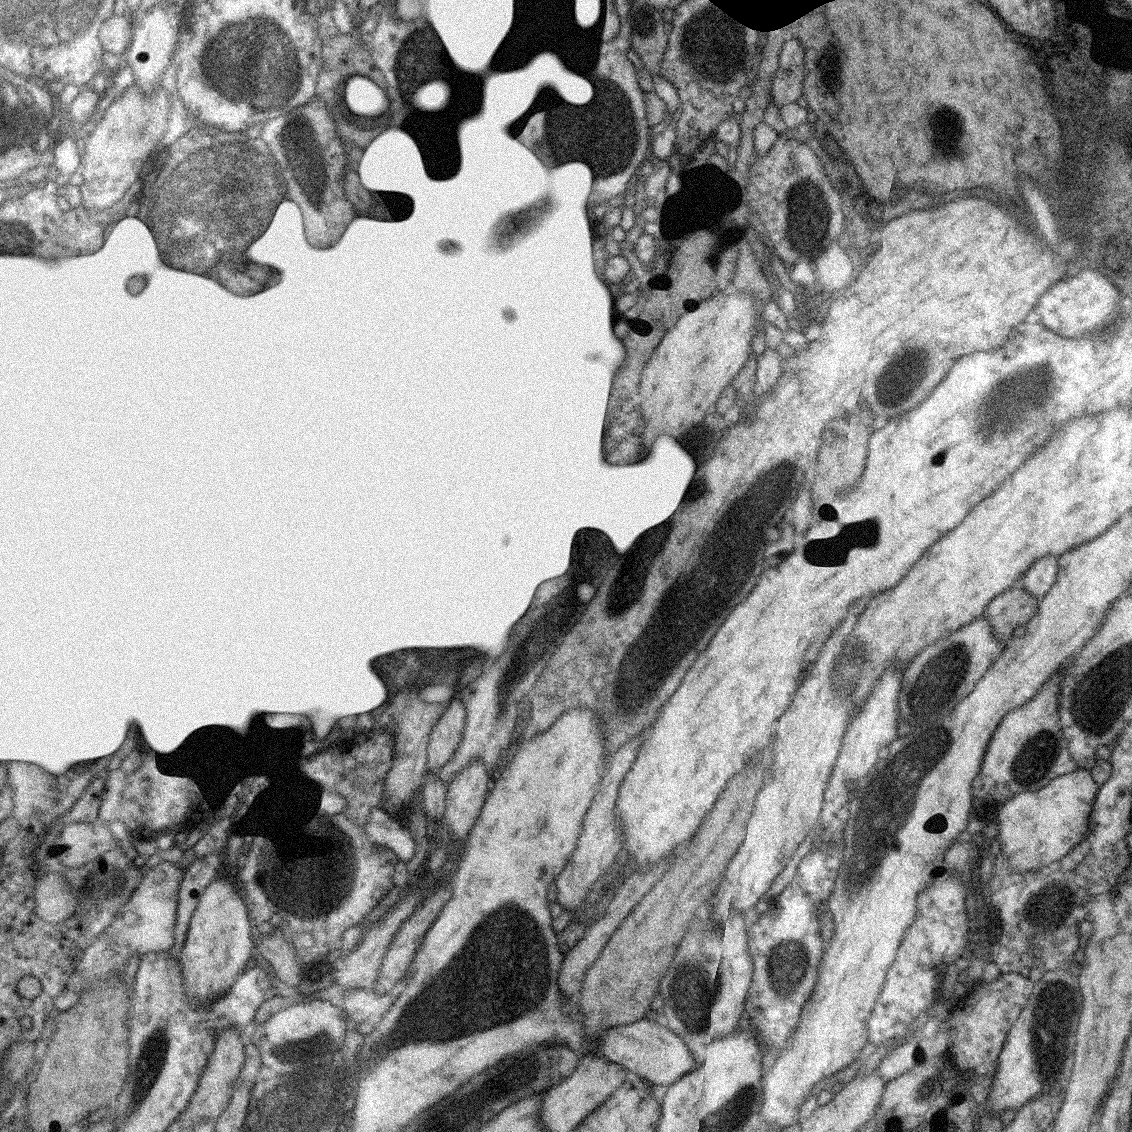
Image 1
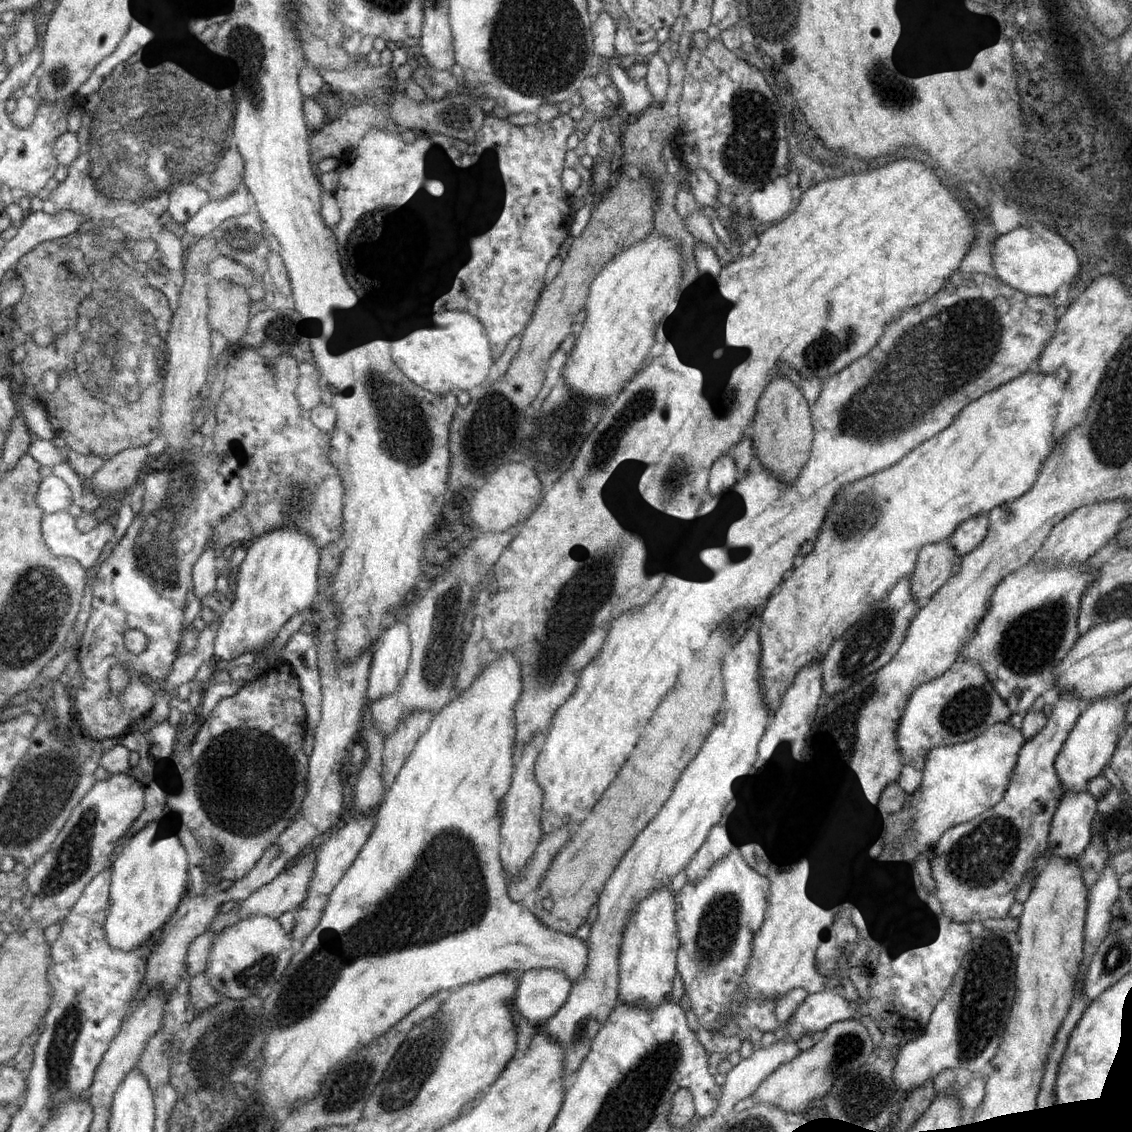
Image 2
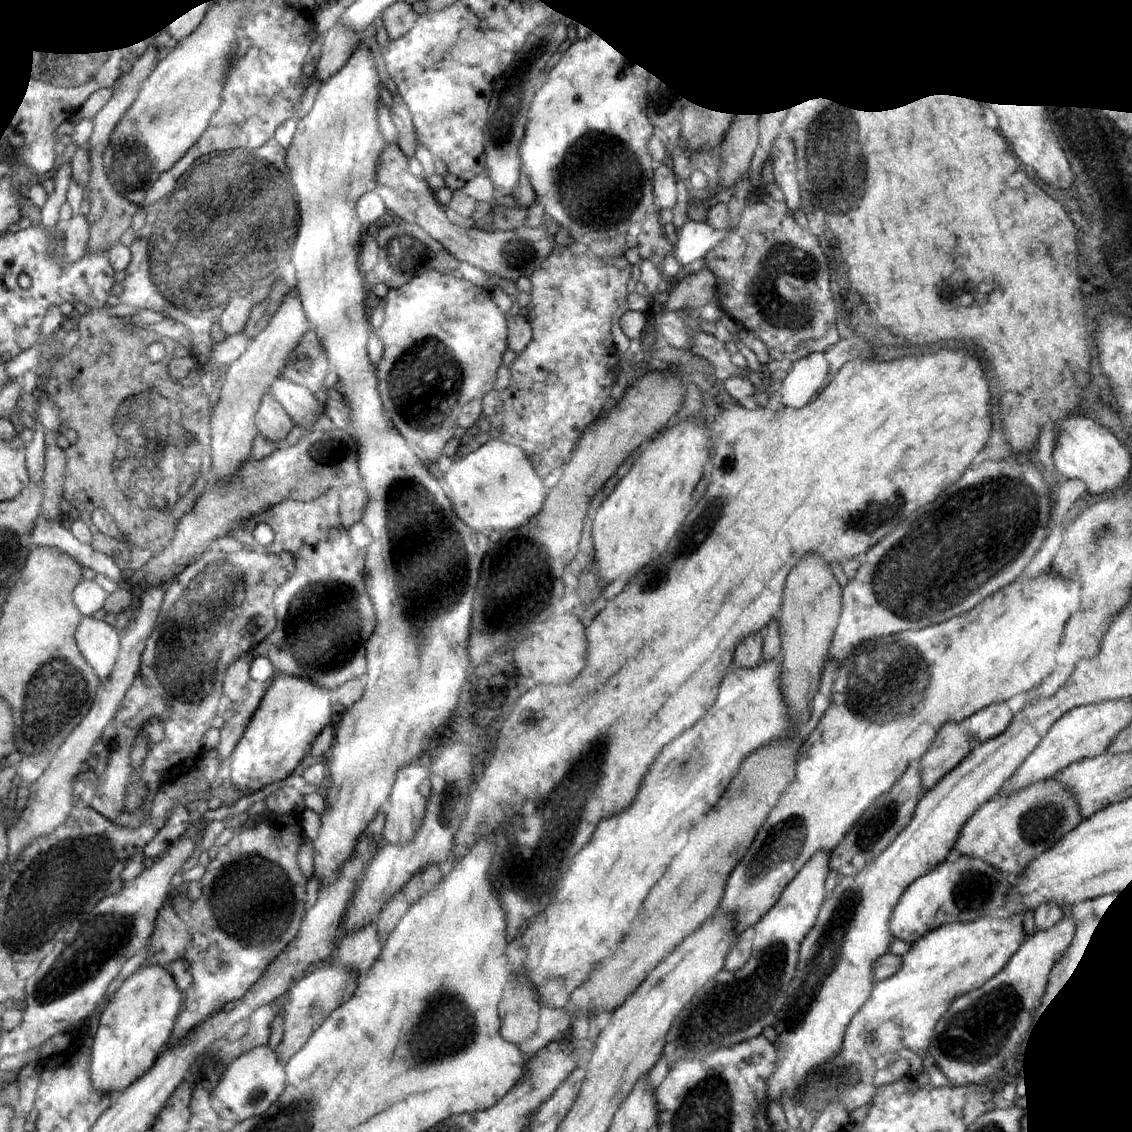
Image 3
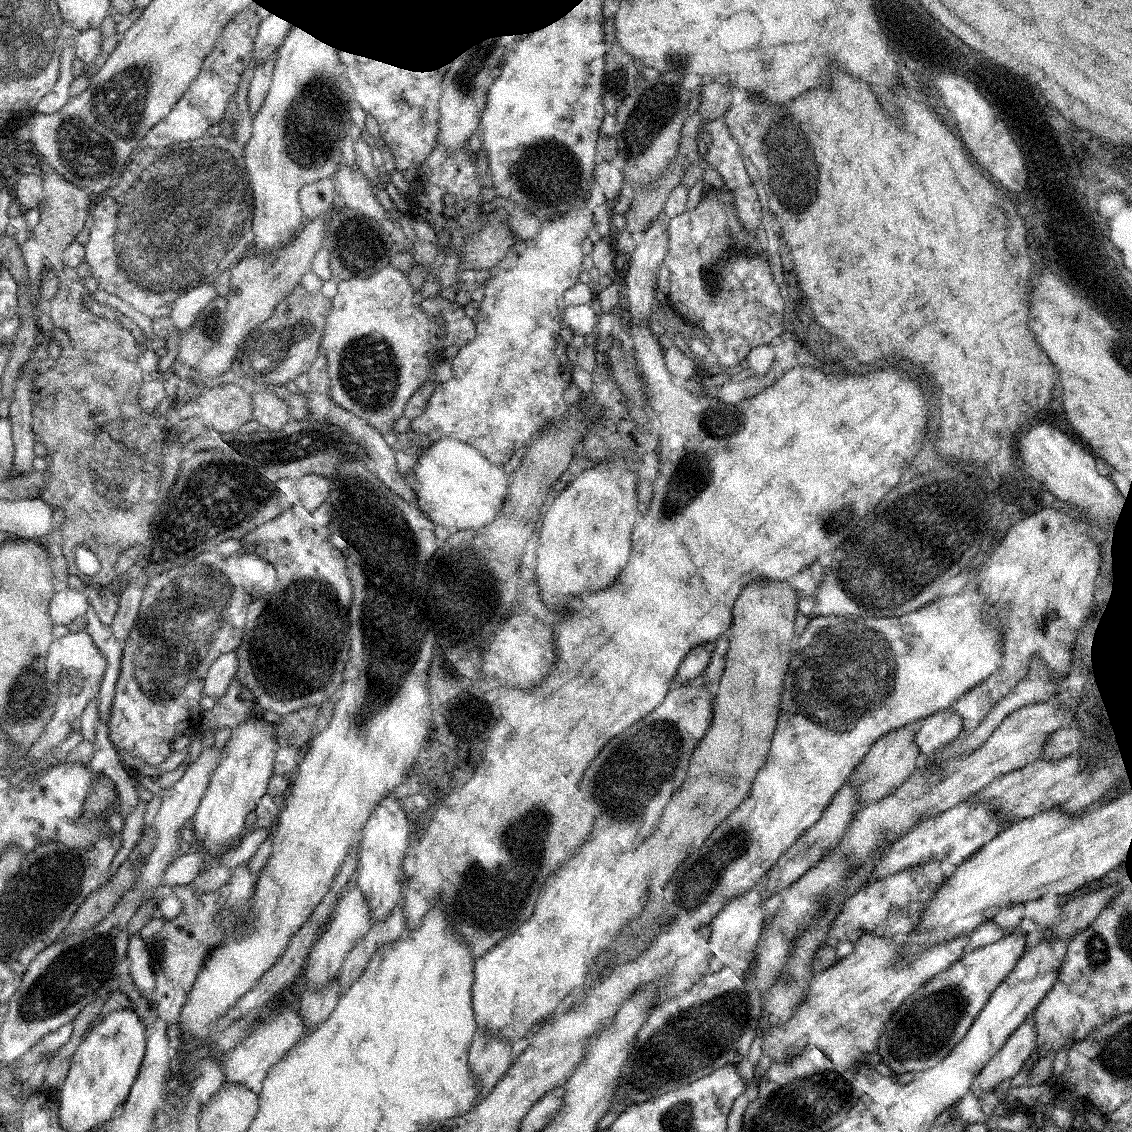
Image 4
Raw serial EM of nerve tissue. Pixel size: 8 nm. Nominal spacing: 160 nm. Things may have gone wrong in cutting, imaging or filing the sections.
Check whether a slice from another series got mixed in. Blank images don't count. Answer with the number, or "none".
none

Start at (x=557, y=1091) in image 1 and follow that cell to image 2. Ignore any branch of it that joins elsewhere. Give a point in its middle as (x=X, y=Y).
(x=542, y=993)

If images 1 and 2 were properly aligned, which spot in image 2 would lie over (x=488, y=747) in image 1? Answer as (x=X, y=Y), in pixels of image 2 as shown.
(x=425, y=662)

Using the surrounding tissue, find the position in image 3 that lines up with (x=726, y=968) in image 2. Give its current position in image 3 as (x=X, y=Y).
(x=715, y=1121)

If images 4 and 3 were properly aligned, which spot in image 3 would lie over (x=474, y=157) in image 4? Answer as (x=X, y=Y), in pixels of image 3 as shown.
(x=527, y=163)

